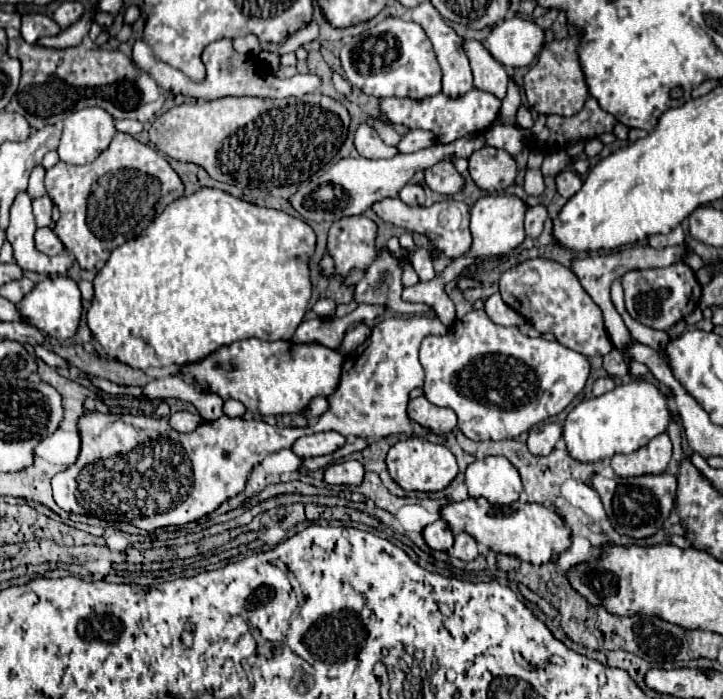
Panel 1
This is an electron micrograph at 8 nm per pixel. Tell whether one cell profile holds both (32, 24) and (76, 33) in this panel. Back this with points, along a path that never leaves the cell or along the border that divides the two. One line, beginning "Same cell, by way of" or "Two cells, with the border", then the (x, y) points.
Two cells, with the border (36, 44), (36, 42), (41, 37), (58, 35), (62, 30)

